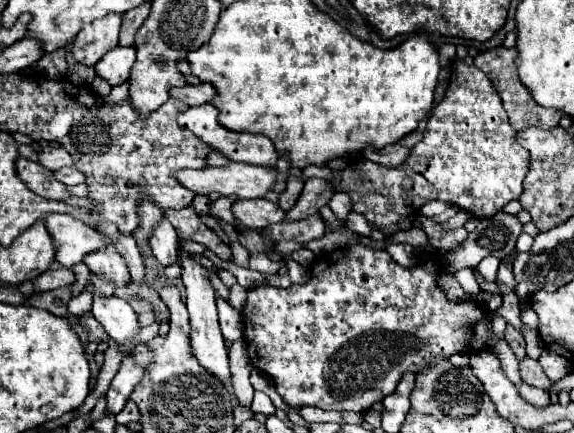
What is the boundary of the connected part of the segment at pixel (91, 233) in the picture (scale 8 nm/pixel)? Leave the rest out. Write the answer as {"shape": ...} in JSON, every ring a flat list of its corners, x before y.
{"shape":[[53,213,47,215,43,223,55,245,55,261,63,267,73,267,83,261,89,251,97,251,103,243,101,235,93,227,71,215]]}

